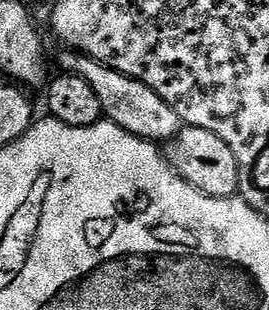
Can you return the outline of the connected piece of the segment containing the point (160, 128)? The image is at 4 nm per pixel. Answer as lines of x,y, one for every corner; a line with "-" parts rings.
65,49
62,52
60,70
83,77
83,81
87,81
87,85
95,89
95,94
99,97
102,116
108,122
119,125
135,137
147,139
150,143
158,145
174,139
181,132
183,124
179,113
175,113
175,109
171,109
171,105
167,105
167,101
163,101
163,97
159,97
155,89
143,85
143,81
135,81
72,49

